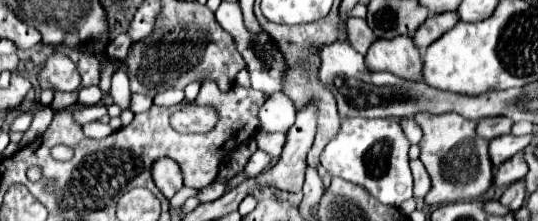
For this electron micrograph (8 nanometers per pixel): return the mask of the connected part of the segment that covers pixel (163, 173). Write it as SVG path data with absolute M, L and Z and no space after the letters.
M161 157L153 163L153 181L157 185L157 189L171 199L181 187L183 187L183 177L181 177L181 169L175 161L171 161L169 157Z

